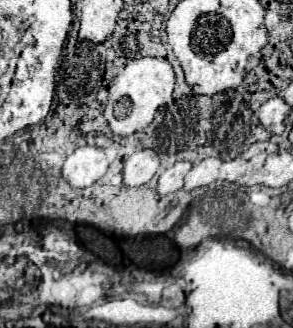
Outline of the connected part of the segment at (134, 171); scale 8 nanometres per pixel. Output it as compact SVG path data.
M141 149L133 153L123 169L123 183L127 187L141 187L151 181L159 169L159 155L153 149Z

